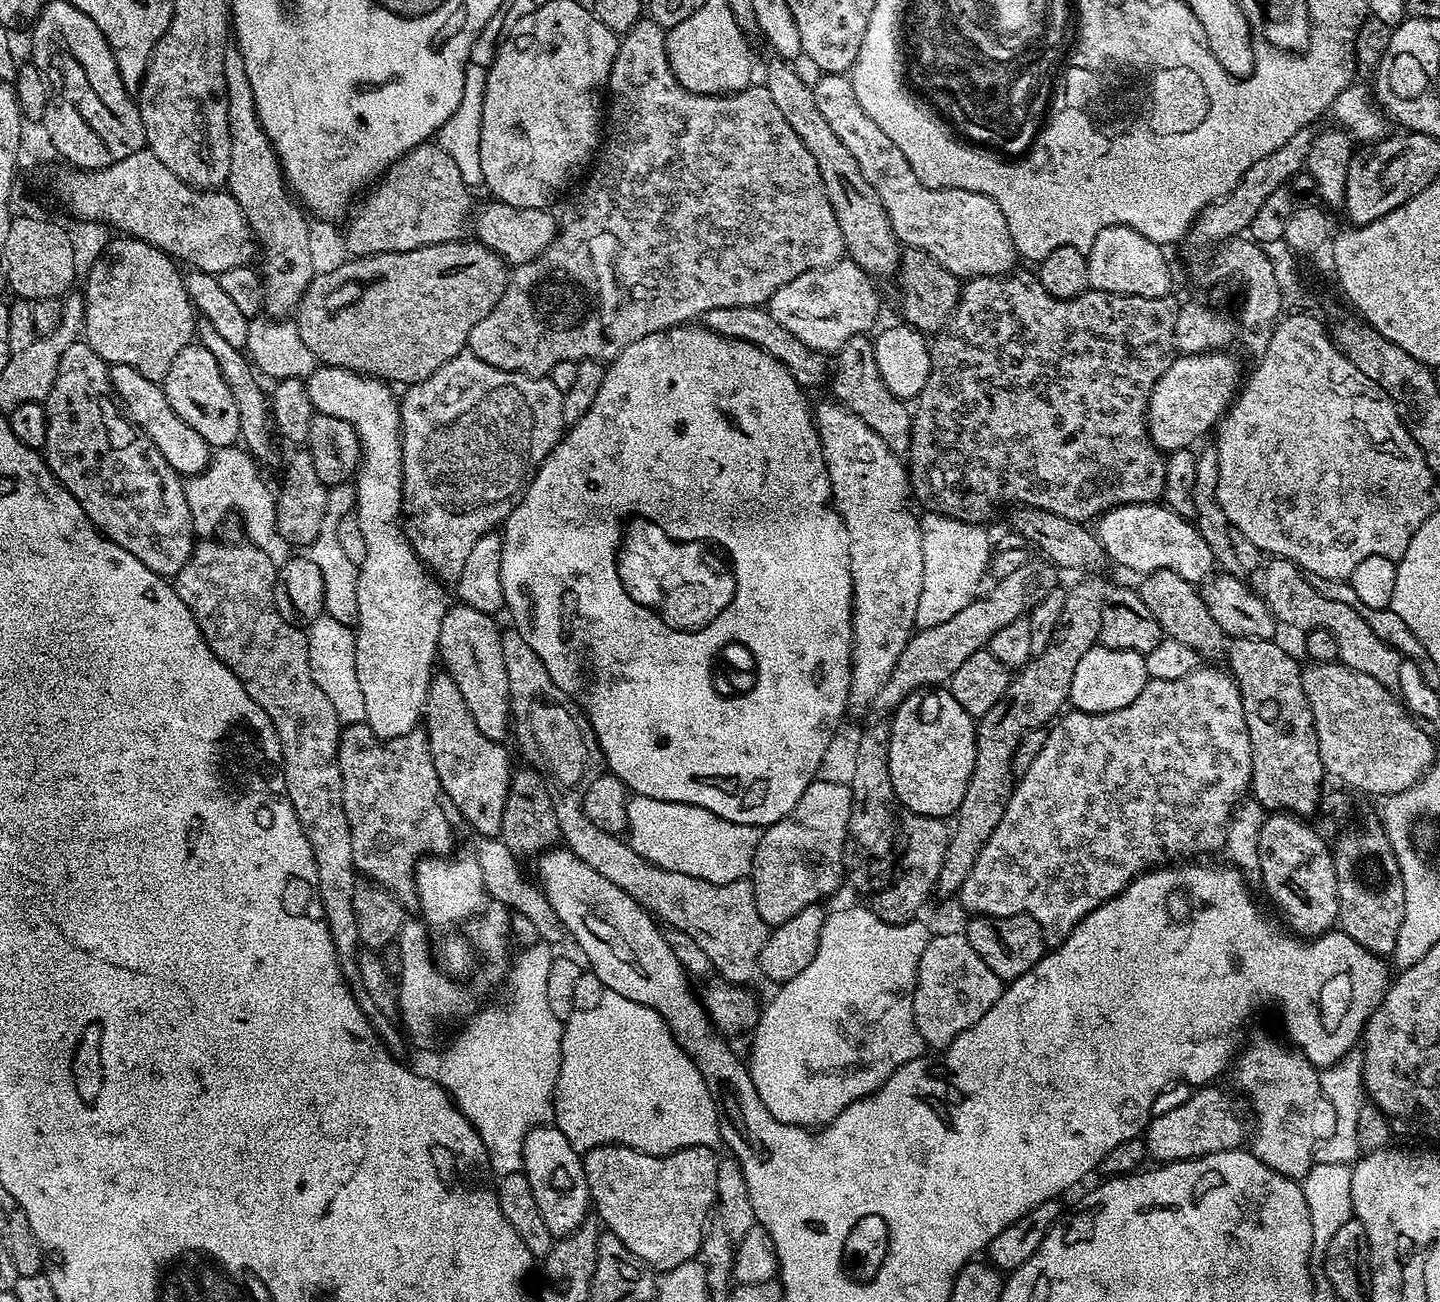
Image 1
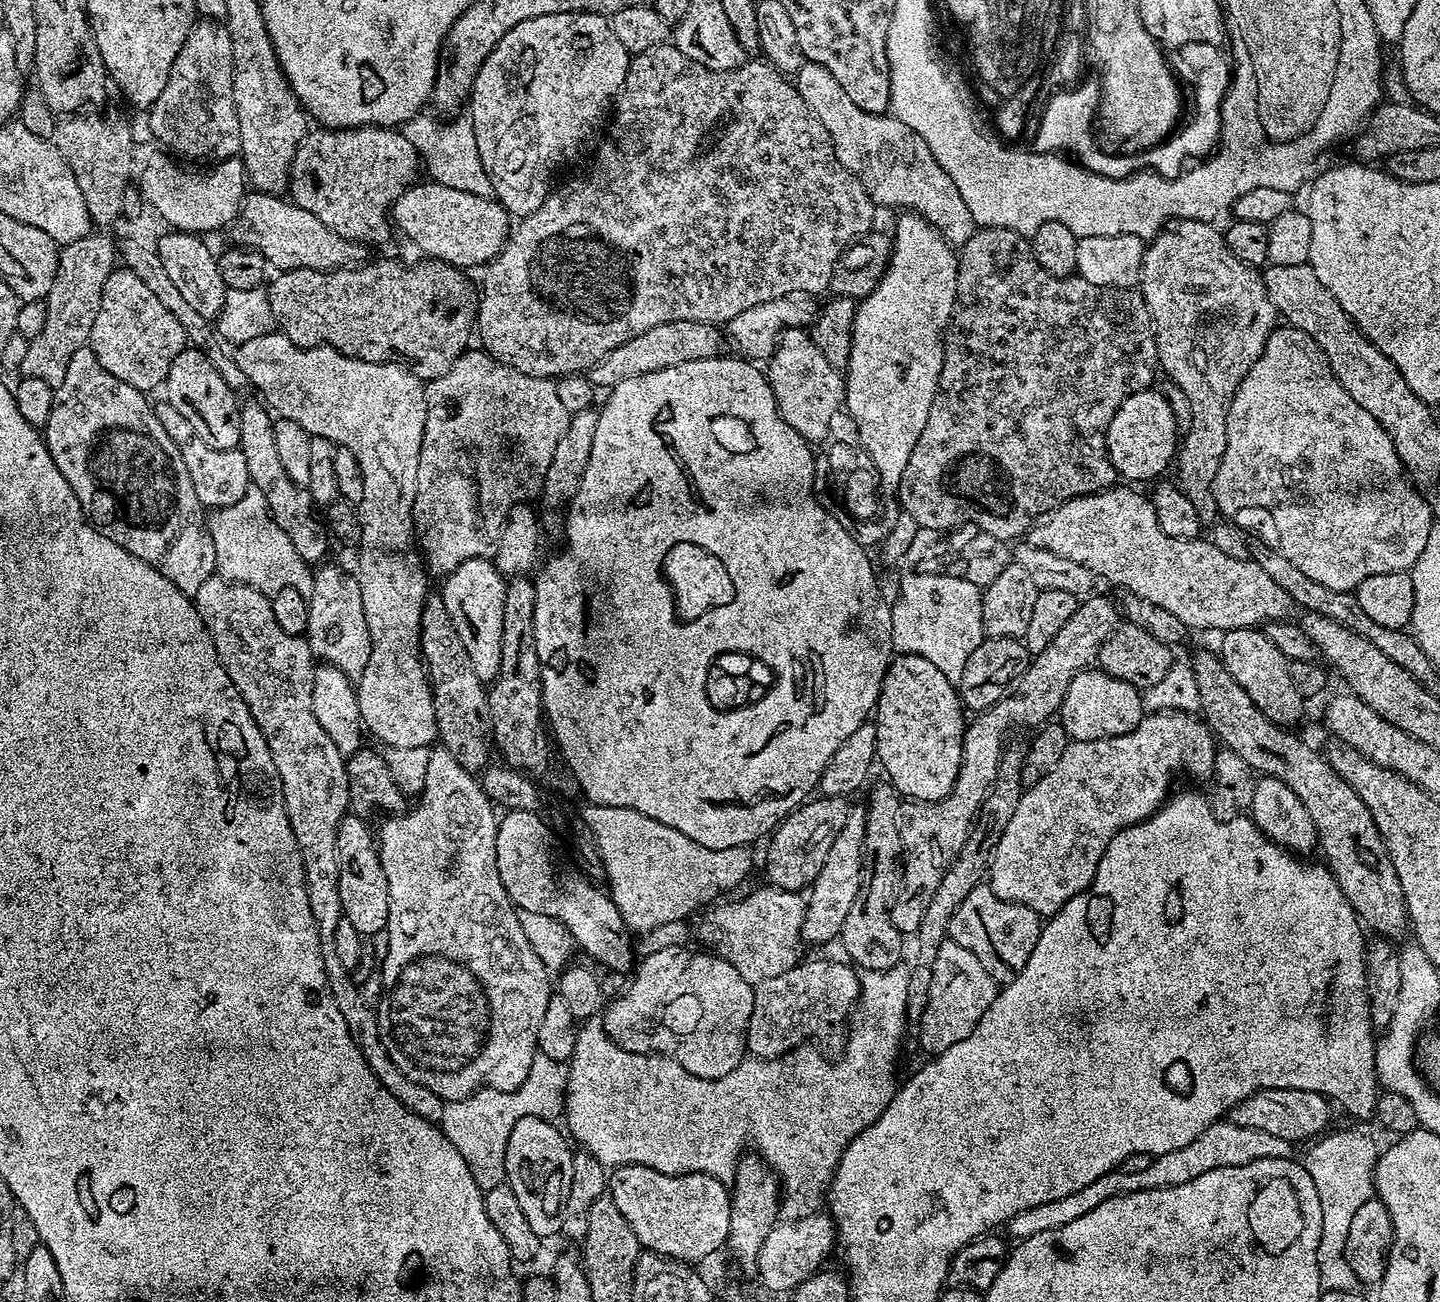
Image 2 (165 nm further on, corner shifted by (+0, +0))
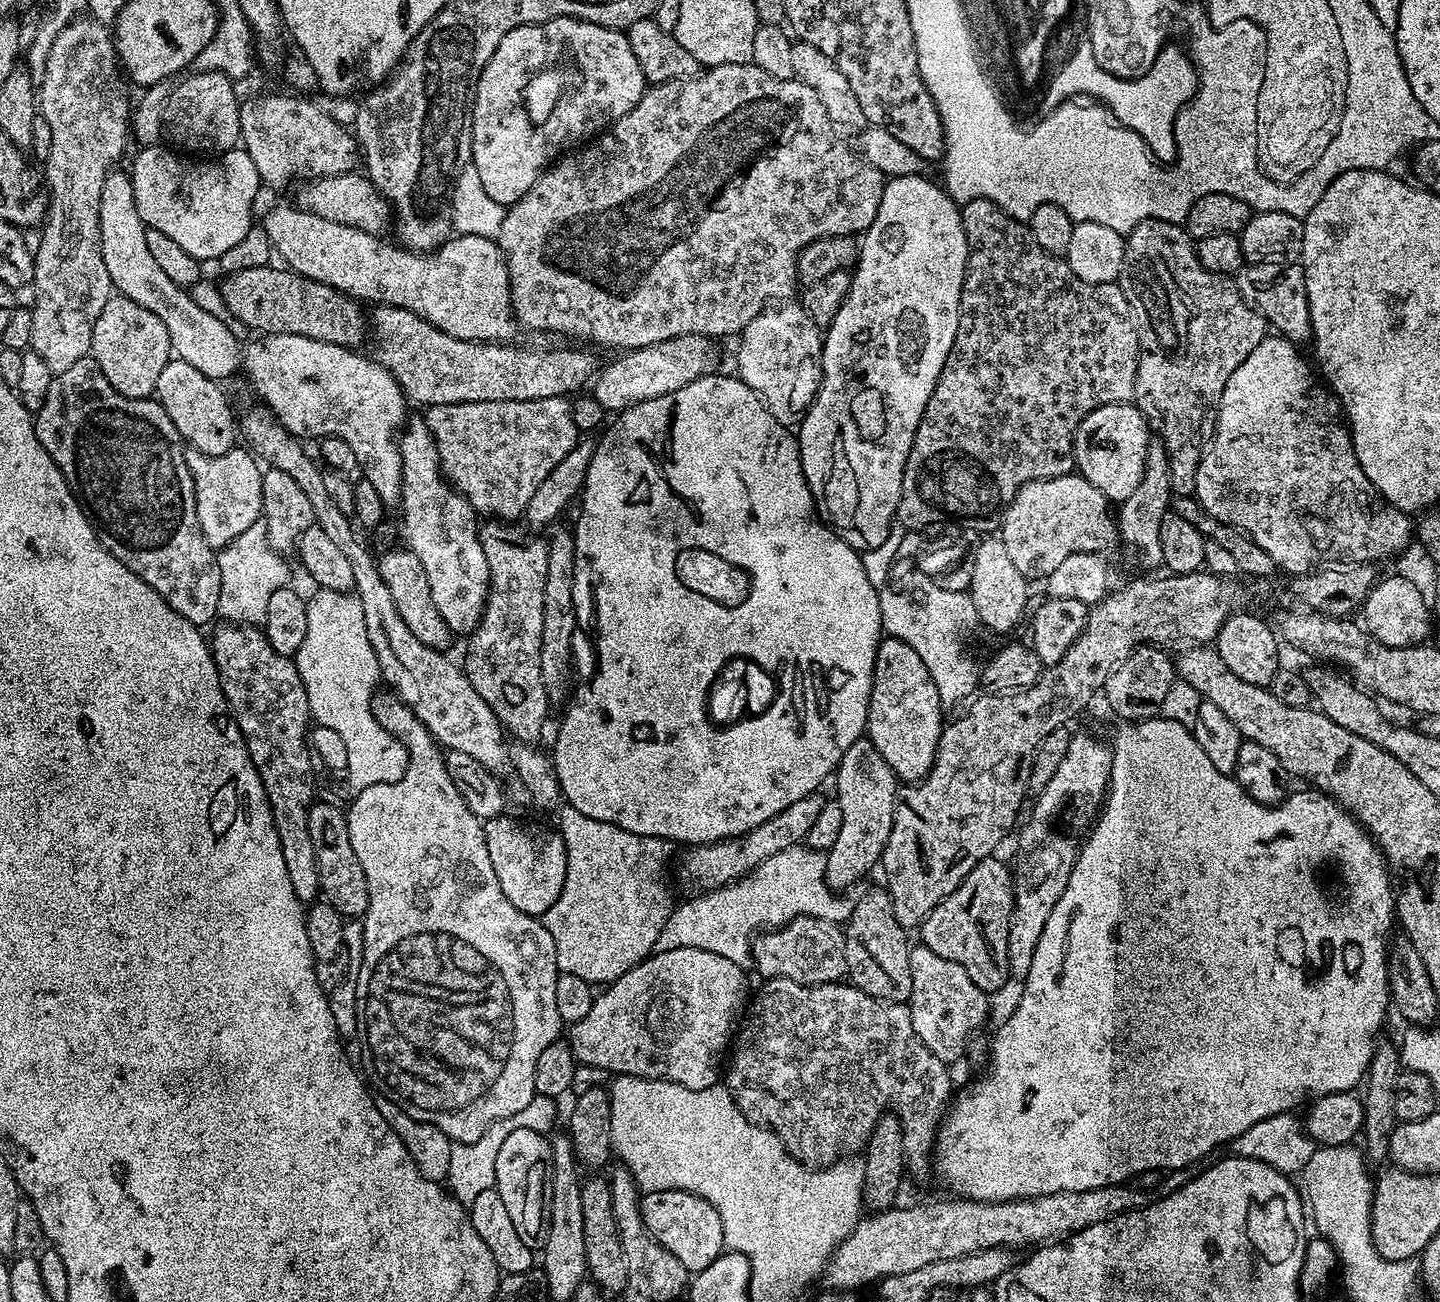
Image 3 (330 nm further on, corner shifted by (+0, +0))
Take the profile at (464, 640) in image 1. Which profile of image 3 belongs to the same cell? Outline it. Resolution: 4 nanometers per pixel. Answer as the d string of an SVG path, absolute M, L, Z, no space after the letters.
M409 419L406 427L399 433L398 443L400 446L400 457L402 458L402 486L400 487L400 502L398 505L398 513L400 512L400 536L404 539L401 541L403 541L411 552L418 554L418 558L422 562L422 567L426 569L426 579L430 581L430 595L434 598L434 606L438 606L438 614L442 614L442 618L446 618L446 626L453 634L460 634L460 632L464 632L463 634L470 634L476 629L484 613L484 603L488 597L488 579L490 578L490 570L486 566L486 554L482 554L482 542L480 541L478 524L477 521L472 521L472 519L477 519L478 513L472 509L468 499L460 495L460 493L445 480L444 473L440 470L438 446L434 442L428 425L423 419Z

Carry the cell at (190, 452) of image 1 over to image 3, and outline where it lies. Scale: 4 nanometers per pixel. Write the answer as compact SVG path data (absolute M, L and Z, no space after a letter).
M188 446L184 449L184 457L194 482L198 526L211 548L225 548L242 534L242 530L254 526L261 519L264 510L261 465L256 465L257 457L244 446L233 446L226 454L217 456L202 454L202 450Z

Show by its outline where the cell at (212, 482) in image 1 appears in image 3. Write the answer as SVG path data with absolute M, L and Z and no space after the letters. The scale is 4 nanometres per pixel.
M258 522L242 530L234 542L217 551L218 570L222 574L222 590L218 594L218 616L230 624L255 624L266 622L266 606L274 590L289 587L288 564L281 553L274 551L266 536L266 526Z

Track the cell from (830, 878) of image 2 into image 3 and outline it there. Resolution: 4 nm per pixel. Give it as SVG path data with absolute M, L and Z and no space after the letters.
M861 738L842 754L842 762L835 770L834 781L836 780L835 803L840 805L842 810L842 830L838 833L838 839L834 846L827 849L826 866L824 867L824 880L834 890L848 890L851 884L856 884L872 867L881 863L884 847L890 838L890 830L894 822L894 806L896 805L896 794L898 781L894 770L886 766L886 758L878 754L874 742L867 738Z

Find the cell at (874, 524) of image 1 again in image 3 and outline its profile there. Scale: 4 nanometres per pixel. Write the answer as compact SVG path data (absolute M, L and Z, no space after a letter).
M780 302L757 314L739 333L739 340L740 349L736 352L739 379L758 393L778 422L799 425L818 394L820 377L824 374L820 365L824 338L814 318L806 314L803 303Z

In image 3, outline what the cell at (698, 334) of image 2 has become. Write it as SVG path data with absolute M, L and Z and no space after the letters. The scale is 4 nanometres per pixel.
M376 306L371 309L372 312L370 312L370 344L372 340L372 344L374 347L376 347L376 353L374 353L374 359L377 364L380 364L384 367L384 369L387 370L387 372L392 375L396 381L400 384L400 388L402 391L404 391L405 397L409 401L412 400L416 404L424 404L423 406L431 406L433 404L457 404L458 402L506 402L507 400L541 400L542 398L554 398L555 396L562 396L565 398L571 397L573 394L579 393L581 390L587 389L589 385L591 385L597 371L598 371L598 363L596 364L596 356L592 352L582 352L580 349L581 347L578 346L572 346L576 348L552 348L549 350L549 352L535 352L532 348L511 348L513 345L508 342L477 342L474 340L463 340L462 338L454 338L450 334L446 334L442 330L438 330L433 326L430 322L426 322L423 320L421 316L416 316L411 312L410 310L402 310L401 308L390 308L387 306Z

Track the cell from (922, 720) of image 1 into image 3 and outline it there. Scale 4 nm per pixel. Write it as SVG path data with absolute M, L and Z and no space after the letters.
M893 636L881 639L874 662L866 736L886 758L886 766L894 770L897 781L919 782L932 768L946 723L943 712L946 708L938 698L938 686L934 686L934 678L918 653Z

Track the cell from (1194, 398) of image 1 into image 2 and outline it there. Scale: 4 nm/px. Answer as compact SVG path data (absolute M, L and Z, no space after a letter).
M1145 390L1130 394L1130 398L1126 398L1122 402L1122 406L1118 406L1118 410L1114 414L1114 418L1110 422L1108 431L1104 437L1104 445L1108 447L1108 457L1110 462L1115 466L1117 473L1121 477L1124 476L1125 481L1136 482L1132 480L1152 480L1163 477L1164 472L1169 471L1170 465L1173 463L1174 457L1178 451L1178 436L1176 440L1176 416L1172 413L1172 404L1157 390Z

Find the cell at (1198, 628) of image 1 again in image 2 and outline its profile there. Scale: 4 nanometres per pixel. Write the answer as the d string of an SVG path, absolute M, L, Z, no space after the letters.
M1215 651L1198 653L1190 660L1190 667L1198 682L1202 719L1211 728L1213 736L1223 747L1238 754L1238 758L1242 758L1242 762L1246 762L1246 766L1251 768L1253 773L1278 778L1278 782L1286 782L1286 786L1290 786L1290 790L1298 794L1298 799L1302 801L1302 806L1306 806L1306 811L1314 822L1318 852L1324 855L1323 863L1338 882L1346 902L1356 911L1356 919L1369 933L1372 931L1377 937L1396 942L1396 939L1403 932L1407 933L1410 928L1402 888L1398 886L1396 871L1388 861L1388 854L1380 841L1372 816L1368 813L1367 806L1358 798L1356 791L1333 770L1331 763L1325 757L1323 760L1306 741L1299 740L1292 730L1285 730L1281 725L1273 724L1270 718L1266 718L1266 714L1262 714L1258 706L1254 706L1250 694L1246 694L1246 690L1238 686L1234 678L1230 678L1230 670L1224 668Z

